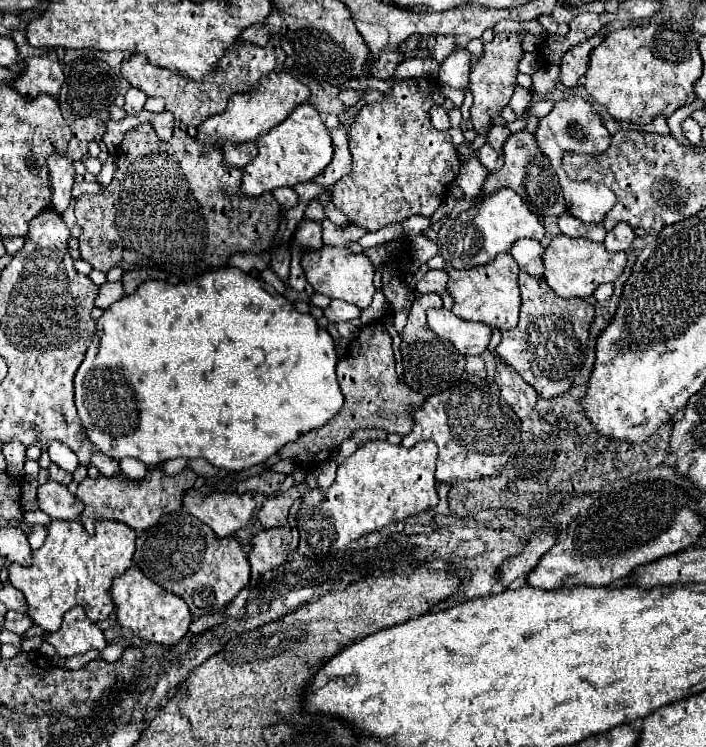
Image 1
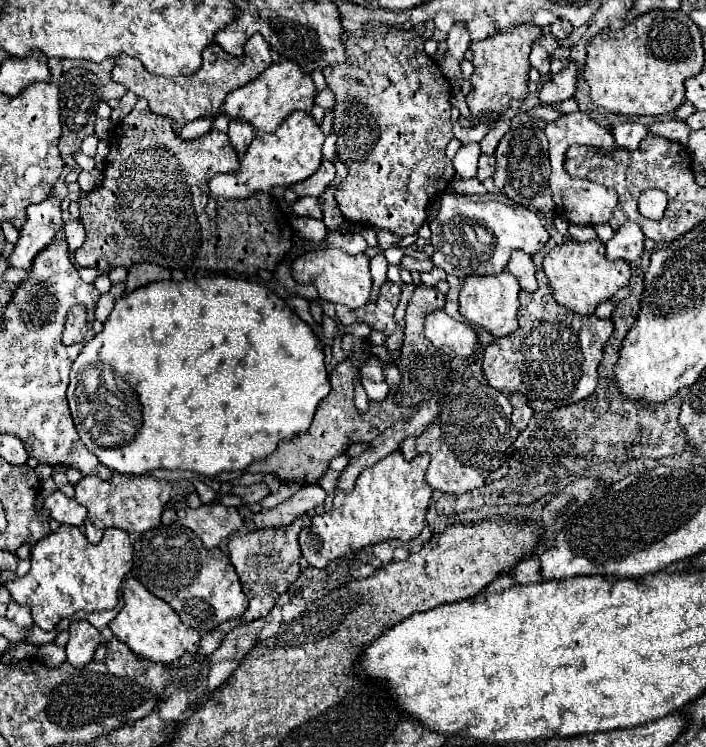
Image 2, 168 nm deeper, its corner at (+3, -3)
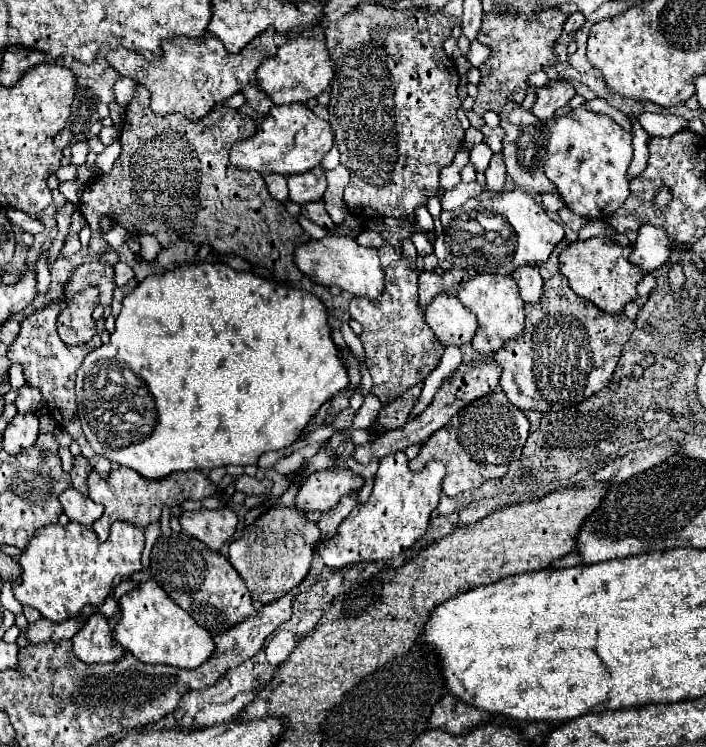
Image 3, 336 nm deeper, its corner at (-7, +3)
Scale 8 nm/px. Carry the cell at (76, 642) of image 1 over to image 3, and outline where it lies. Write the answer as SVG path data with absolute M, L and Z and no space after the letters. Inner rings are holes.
M92 614L82 632L74 638L74 654L86 664L118 662L124 656L122 644L114 638L102 614Z

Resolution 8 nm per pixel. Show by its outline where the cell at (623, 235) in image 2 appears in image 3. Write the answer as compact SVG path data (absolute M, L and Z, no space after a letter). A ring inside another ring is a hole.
M644 224L638 232L636 244L630 254L630 262L640 266L644 272L654 272L660 266L666 266L670 260L672 250L678 244L668 238L666 230L660 230L656 226Z

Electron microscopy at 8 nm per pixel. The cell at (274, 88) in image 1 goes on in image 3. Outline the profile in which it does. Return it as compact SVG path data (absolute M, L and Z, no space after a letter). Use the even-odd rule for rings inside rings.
M314 26L300 36L296 36L294 42L286 42L278 48L274 58L266 58L258 70L256 70L256 82L258 86L270 96L270 100L276 106L282 104L294 104L294 102L306 102L310 98L318 98L332 78L332 62L328 58L328 50L324 44L324 28Z

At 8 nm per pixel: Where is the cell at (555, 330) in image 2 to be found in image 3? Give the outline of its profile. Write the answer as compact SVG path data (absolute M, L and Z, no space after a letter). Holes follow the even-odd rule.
M554 276L544 282L544 294L538 304L526 304L526 328L520 336L512 338L496 352L494 360L502 362L500 386L508 400L520 410L538 410L538 412L558 412L566 406L580 404L590 398L612 380L614 368L618 366L622 346L628 342L636 324L624 314L610 316L600 312L590 300L576 296L564 276Z

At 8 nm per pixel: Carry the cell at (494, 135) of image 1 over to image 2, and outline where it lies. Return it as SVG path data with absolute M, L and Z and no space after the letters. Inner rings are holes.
M500 118L498 124L484 136L484 140L480 142L480 148L482 148L484 154L488 154L488 156L494 154L494 150L496 150L496 146L498 146L498 142L502 140L504 132L508 132L508 126L510 126L510 122L504 120L504 118Z

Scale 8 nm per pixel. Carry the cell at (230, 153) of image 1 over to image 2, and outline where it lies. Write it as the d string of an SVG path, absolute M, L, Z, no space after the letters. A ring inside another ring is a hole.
M230 120L228 126L228 140L232 148L238 152L238 156L246 154L254 140L254 128L248 128L248 124L240 124L240 120Z

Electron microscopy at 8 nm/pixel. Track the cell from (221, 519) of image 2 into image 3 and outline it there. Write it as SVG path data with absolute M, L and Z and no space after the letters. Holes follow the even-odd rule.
M230 508L220 510L198 510L198 512L184 512L180 516L182 530L200 542L204 542L210 550L220 550L220 546L232 538L236 532L238 516Z

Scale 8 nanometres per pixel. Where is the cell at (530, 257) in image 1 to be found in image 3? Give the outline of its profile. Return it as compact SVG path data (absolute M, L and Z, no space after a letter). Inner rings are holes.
M522 266L522 268L514 270L512 278L516 280L520 298L522 298L526 304L532 304L532 302L538 302L538 300L540 300L544 282L542 282L542 278L540 278L538 268L534 268L534 266Z

